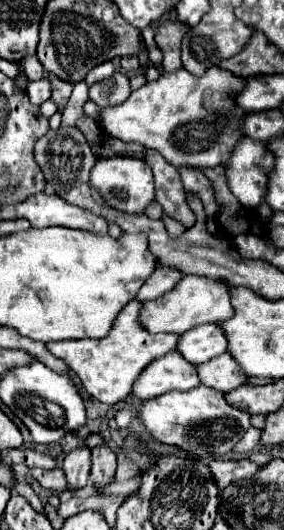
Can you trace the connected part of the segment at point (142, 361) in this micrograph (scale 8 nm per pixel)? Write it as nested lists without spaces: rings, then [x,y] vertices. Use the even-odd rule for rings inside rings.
[[[142,301],[128,303],[118,315],[118,323],[114,323],[114,331],[110,331],[104,339],[78,339],[78,341],[54,341],[48,343],[48,349],[64,359],[64,363],[80,377],[84,389],[96,397],[100,403],[114,405],[126,399],[132,393],[136,379],[142,371],[158,357],[176,351],[178,335],[152,335],[138,323],[142,309]]]

